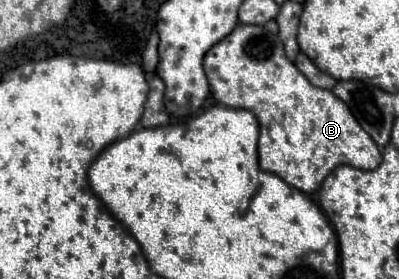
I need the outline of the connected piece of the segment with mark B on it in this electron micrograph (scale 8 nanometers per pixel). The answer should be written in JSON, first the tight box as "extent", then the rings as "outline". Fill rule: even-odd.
{"extent":[204,24,380,194],"outline":[[[238,24],[232,34],[214,44],[204,56],[204,72],[212,90],[212,96],[228,108],[244,108],[256,114],[260,122],[258,160],[264,172],[280,176],[286,184],[310,194],[320,188],[322,180],[340,164],[354,166],[358,170],[374,170],[380,162],[380,150],[376,142],[358,126],[350,108],[336,98],[330,90],[310,84],[304,74],[286,58],[282,40],[268,32],[264,26]]]}

